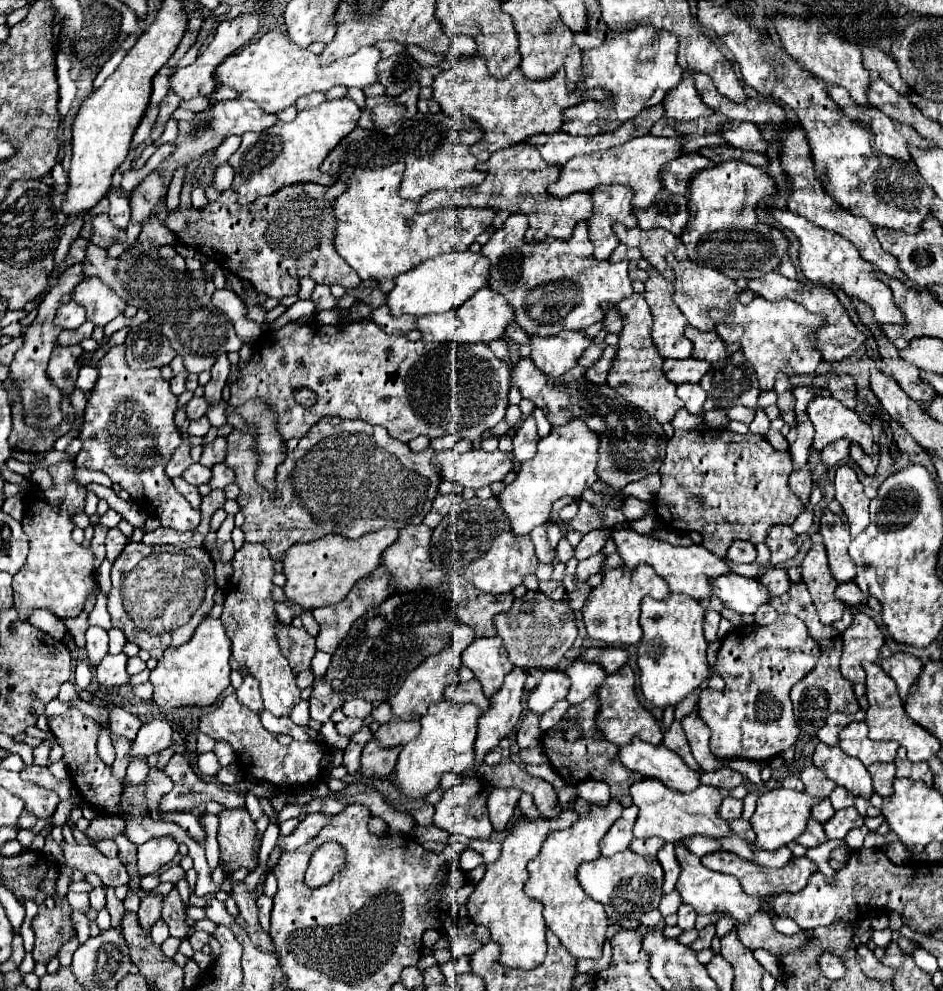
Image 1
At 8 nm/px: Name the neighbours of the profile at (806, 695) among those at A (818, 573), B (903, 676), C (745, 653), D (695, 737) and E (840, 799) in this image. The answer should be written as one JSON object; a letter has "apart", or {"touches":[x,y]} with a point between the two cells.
{"A":{"touches":[824,623]},"B":"apart","C":{"touches":[803,678]},"D":"apart","E":"apart"}

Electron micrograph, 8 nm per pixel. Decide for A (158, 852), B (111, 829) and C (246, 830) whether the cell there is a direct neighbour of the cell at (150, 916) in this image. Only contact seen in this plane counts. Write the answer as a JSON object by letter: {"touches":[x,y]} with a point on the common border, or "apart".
{"A":"apart","B":"apart","C":"apart"}

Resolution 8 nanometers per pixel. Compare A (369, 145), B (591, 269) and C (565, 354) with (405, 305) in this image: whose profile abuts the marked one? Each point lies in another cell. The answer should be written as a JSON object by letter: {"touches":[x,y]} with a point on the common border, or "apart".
{"A":{"touches":[422,261]},"B":{"touches":[490,266]},"C":"apart"}

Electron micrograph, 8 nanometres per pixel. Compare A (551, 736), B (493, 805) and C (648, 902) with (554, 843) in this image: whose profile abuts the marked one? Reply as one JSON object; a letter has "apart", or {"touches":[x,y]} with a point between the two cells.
{"A":{"touches":[618,801]},"B":"apart","C":{"touches":[589,894]}}

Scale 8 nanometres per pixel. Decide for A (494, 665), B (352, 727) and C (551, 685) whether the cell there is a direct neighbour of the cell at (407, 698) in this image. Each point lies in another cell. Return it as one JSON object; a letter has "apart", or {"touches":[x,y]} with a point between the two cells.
{"A":{"touches":[464,650]},"B":"apart","C":"apart"}

